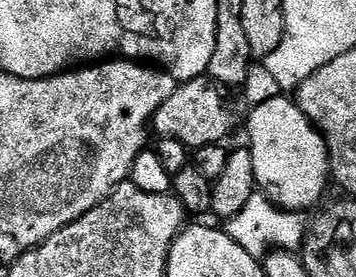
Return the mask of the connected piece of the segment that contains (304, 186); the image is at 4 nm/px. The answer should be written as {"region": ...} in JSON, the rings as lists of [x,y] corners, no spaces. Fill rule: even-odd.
{"region":[[[269,98],[266,102],[261,102],[249,114],[249,142],[247,149],[251,152],[251,160],[255,160],[255,176],[260,193],[264,194],[274,206],[280,206],[283,210],[295,210],[298,212],[309,212],[309,209],[320,200],[325,194],[325,185],[330,185],[331,171],[329,169],[329,149],[325,146],[323,137],[314,126],[313,121],[308,118],[298,107],[296,101],[285,98]]]}

